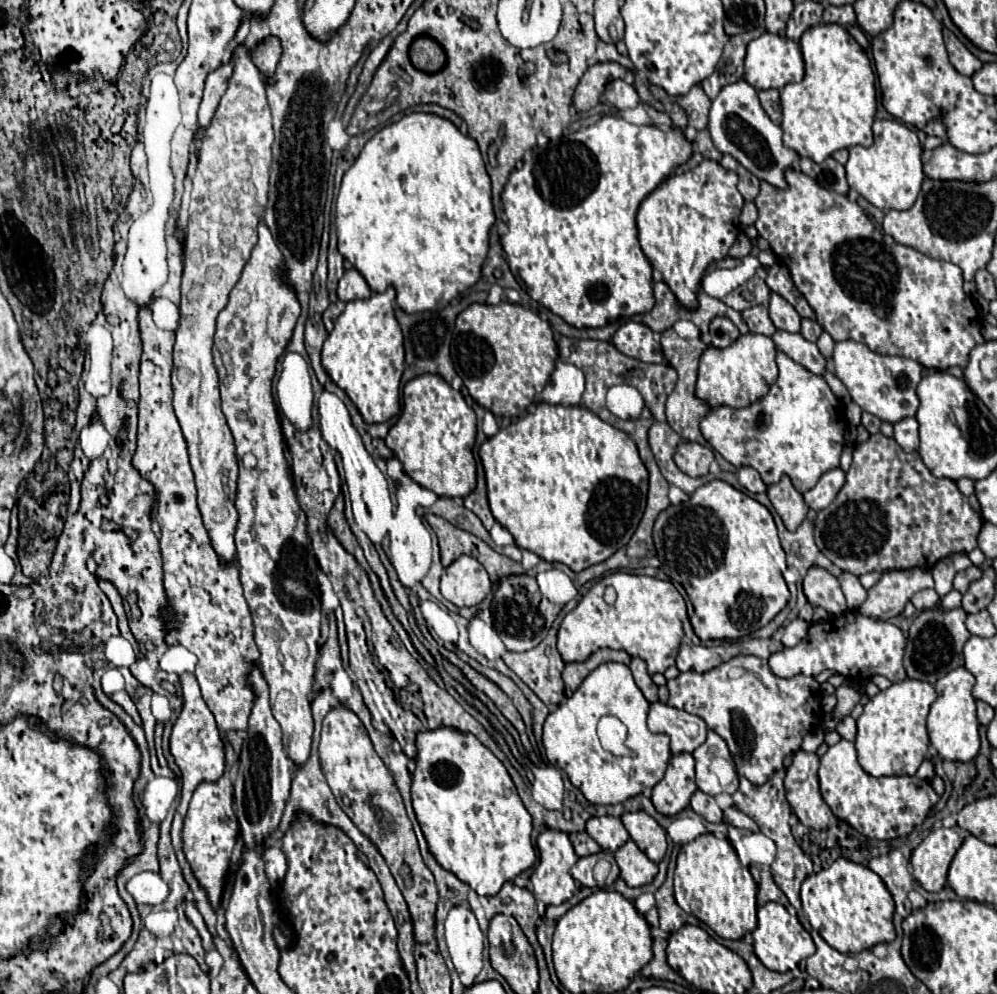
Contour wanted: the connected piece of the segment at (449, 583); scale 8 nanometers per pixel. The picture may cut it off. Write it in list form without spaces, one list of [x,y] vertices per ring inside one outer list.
[[[459,557],[441,577],[441,593],[457,607],[479,605],[491,591],[485,567],[473,557]]]

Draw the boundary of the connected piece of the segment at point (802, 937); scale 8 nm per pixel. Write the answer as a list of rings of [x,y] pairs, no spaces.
[[[765,903],[757,909],[757,927],[753,931],[753,947],[755,955],[763,961],[763,965],[771,971],[791,971],[793,967],[799,967],[799,963],[815,953],[815,945],[811,935],[805,931],[805,927],[799,923],[797,917],[791,917],[787,909],[781,903]]]

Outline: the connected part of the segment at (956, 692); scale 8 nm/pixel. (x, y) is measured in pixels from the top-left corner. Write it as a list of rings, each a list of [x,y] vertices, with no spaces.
[[[955,669],[953,673],[947,673],[935,683],[937,701],[931,705],[929,717],[927,717],[927,731],[933,749],[937,751],[937,757],[941,761],[961,761],[967,763],[977,757],[979,753],[979,721],[976,715],[976,699],[971,695],[971,689],[975,685],[975,677],[965,669]]]

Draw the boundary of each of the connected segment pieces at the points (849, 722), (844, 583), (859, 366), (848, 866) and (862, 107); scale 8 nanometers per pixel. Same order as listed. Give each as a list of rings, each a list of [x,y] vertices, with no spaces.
[[[847,715],[847,717],[843,717],[839,723],[837,723],[837,727],[835,727],[835,731],[843,737],[843,739],[847,739],[847,741],[855,741],[855,735],[857,735],[857,727],[855,727],[855,719],[851,717],[851,715]]]
[[[843,573],[839,577],[839,581],[841,581],[841,589],[843,589],[845,597],[847,597],[847,607],[849,609],[857,609],[867,599],[867,591],[859,583],[859,579],[853,577],[851,573]]]
[[[841,341],[835,345],[833,353],[835,375],[843,381],[853,401],[867,413],[879,417],[887,423],[897,423],[905,417],[913,417],[919,407],[919,399],[915,395],[915,387],[921,381],[923,367],[905,357],[883,357],[873,353],[867,345],[855,341]]]
[[[837,859],[827,869],[809,875],[801,885],[801,903],[811,927],[841,953],[859,953],[895,937],[895,903],[883,879],[869,867],[849,859]]]
[[[837,23],[809,27],[801,35],[799,45],[805,61],[805,77],[801,83],[781,89],[783,145],[815,163],[825,161],[839,149],[873,145],[871,125],[877,113],[877,93],[867,53],[849,31]]]

